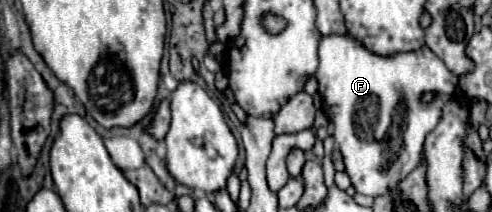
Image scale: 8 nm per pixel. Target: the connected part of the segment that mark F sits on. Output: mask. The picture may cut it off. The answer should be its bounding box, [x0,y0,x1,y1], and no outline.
[315,34,459,196]

